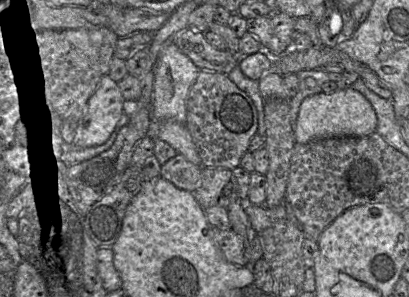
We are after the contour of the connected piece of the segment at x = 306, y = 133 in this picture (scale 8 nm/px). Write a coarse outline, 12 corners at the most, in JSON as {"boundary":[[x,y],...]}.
{"boundary":[[352,87],[303,99],[297,143],[376,132],[377,116]]}

